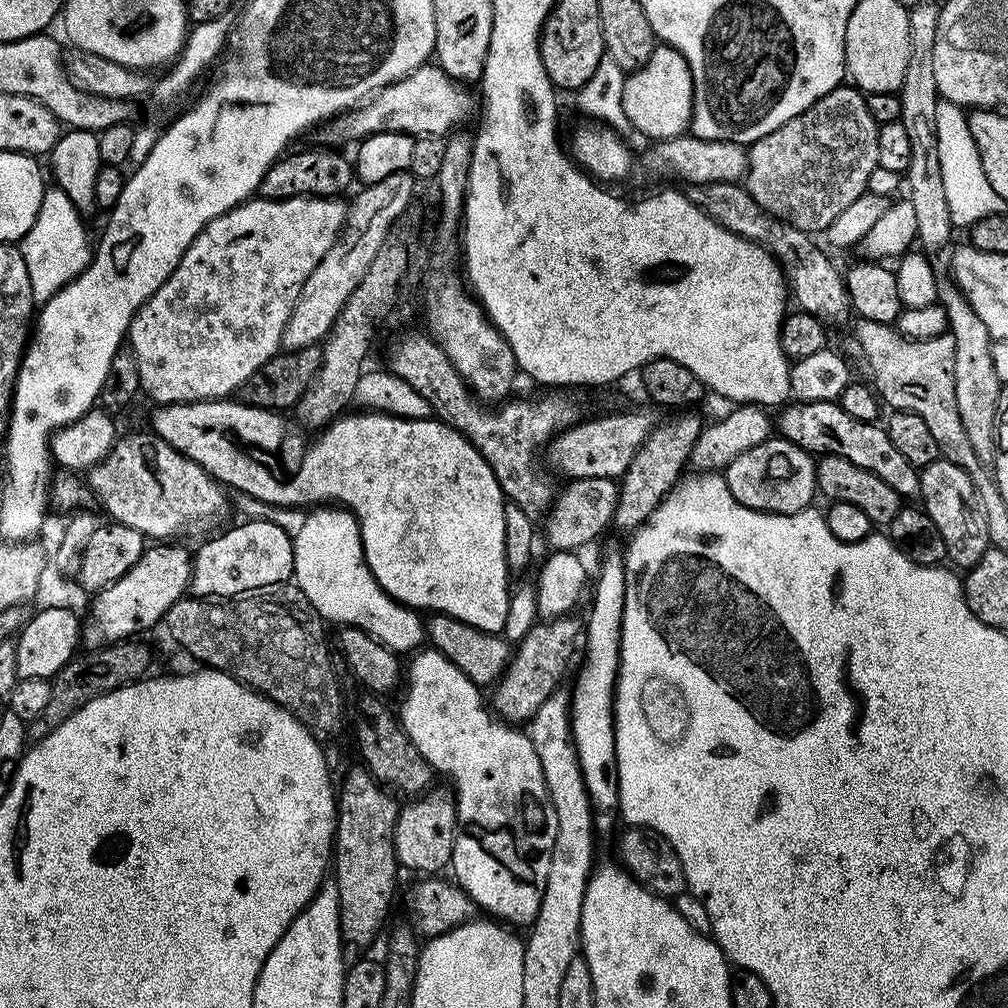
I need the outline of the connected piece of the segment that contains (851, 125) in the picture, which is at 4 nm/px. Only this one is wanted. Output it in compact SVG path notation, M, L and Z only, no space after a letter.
M841 86L830 90L830 94L826 94L822 98L818 98L818 102L814 102L805 112L798 114L794 118L790 118L790 122L786 122L782 126L778 126L778 130L774 130L770 134L766 134L762 138L758 138L747 149L748 154L748 171L745 172L742 181L743 187L747 188L750 198L754 198L754 202L769 216L773 216L775 220L786 222L790 226L794 226L798 230L809 234L823 233L825 229L831 226L838 214L854 202L856 198L868 191L867 179L870 174L874 174L876 168L881 167L881 151L880 151L880 129L875 118L870 114L867 109L867 102L865 100L865 93L861 92L855 86Z

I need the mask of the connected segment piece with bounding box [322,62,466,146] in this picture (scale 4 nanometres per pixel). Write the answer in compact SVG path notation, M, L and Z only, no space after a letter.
M426 63L413 70L406 78L380 89L359 106L350 108L347 112L341 112L339 116L327 121L322 128L324 131L323 143L328 146L344 146L340 144L346 143L347 140L359 142L365 136L373 136L379 132L407 132L413 138L447 137L453 130L461 127L460 119L464 116L464 92L466 92L465 85L453 80L451 76L447 76L435 63Z

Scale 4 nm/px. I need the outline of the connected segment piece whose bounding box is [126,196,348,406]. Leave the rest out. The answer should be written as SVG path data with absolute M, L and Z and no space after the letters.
M295 196L285 200L266 200L263 198L253 198L244 201L238 208L232 208L226 214L214 218L194 238L194 242L182 254L182 262L158 286L158 290L147 300L134 314L134 318L128 327L126 337L130 345L131 352L136 356L138 374L140 375L140 392L148 395L153 400L153 405L163 406L166 404L187 404L198 400L219 400L233 395L232 391L243 389L244 384L263 364L277 355L281 351L281 340L283 331L286 330L286 322L294 310L294 302L310 274L314 274L314 266L326 258L326 250L334 246L334 242L340 236L340 230L344 226L344 219L348 216L345 201L340 198L329 198L327 196Z

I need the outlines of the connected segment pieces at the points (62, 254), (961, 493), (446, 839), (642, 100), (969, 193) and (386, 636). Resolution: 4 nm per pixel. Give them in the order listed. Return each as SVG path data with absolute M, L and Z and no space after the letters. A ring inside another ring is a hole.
M57 186L45 187L42 206L36 215L34 226L25 234L23 240L19 241L20 253L24 256L26 270L30 274L30 290L32 299L43 302L58 294L60 288L64 288L74 277L79 276L90 263L90 244L88 248L88 232L84 229L82 213L72 205L70 198Z
M943 458L930 462L930 466L919 469L920 473L920 494L919 503L922 505L924 512L938 526L938 534L942 534L942 542L946 542L946 554L951 563L956 563L955 567L960 570L972 568L989 550L988 531L986 530L986 518L983 510L980 509L980 499L976 496L974 486L962 470L962 466L954 466L954 462Z
M447 787L435 788L425 791L408 805L405 803L394 826L396 863L401 869L420 872L416 874L440 874L443 868L445 871L452 863L452 847L456 837L456 798Z
M656 46L646 64L625 79L620 112L642 135L649 136L649 141L685 135L692 123L692 71L684 55L671 46Z
M943 98L937 99L936 138L938 166L942 168L942 187L946 190L946 202L952 211L953 225L971 226L982 218L1003 213L1006 202L998 198L994 186L990 186L990 178L986 178L986 170L982 166L978 146L970 134L968 118L961 105L951 104L949 100Z
M320 506L309 512L312 513L292 536L292 571L296 587L306 594L312 609L325 621L333 620L336 626L362 629L379 644L389 645L397 654L415 653L423 645L420 643L425 643L425 629L396 628L396 611L401 611L402 605L396 600L389 600L368 569L364 560L364 543L360 541L360 528L355 519L338 506ZM347 519L349 521L344 528L340 528Z

